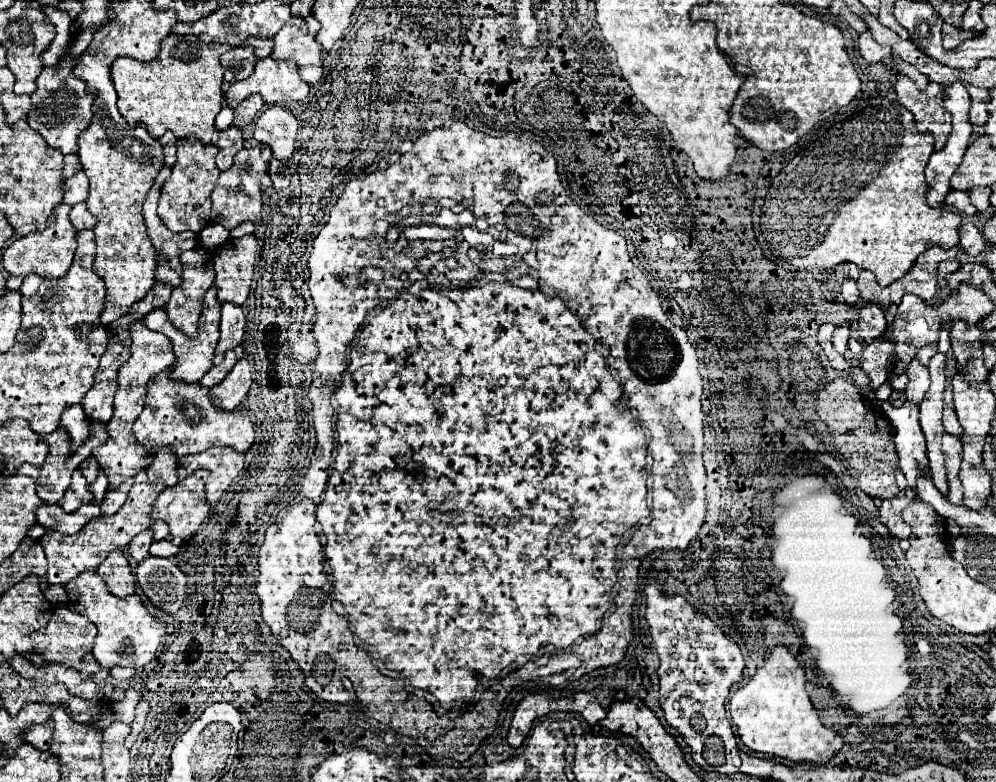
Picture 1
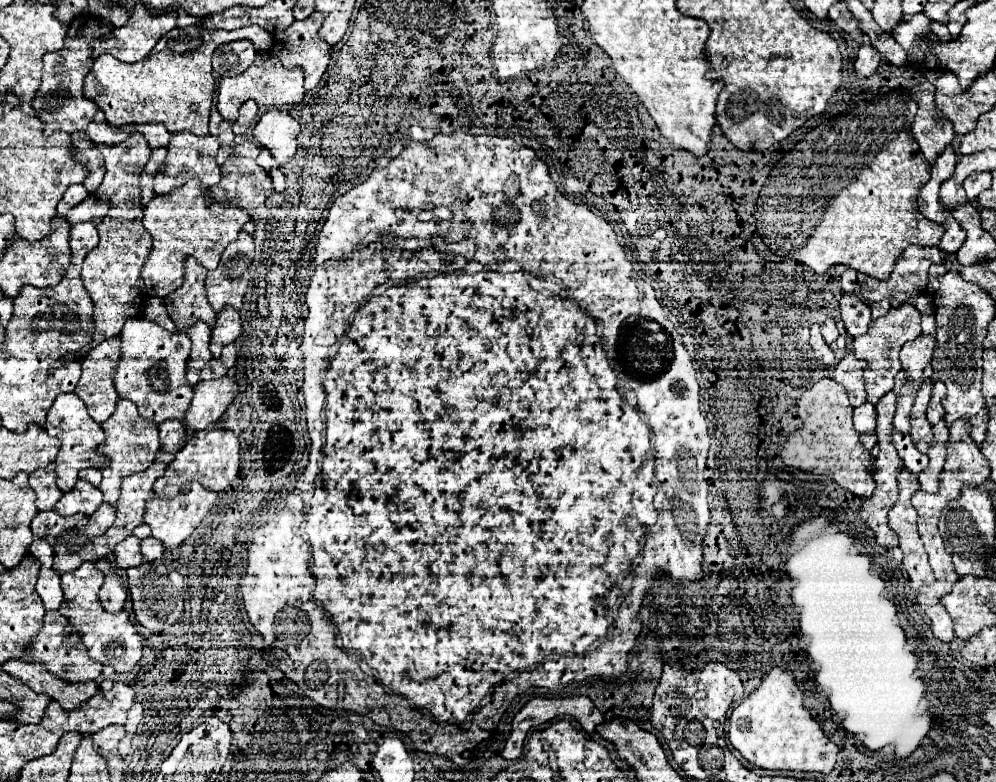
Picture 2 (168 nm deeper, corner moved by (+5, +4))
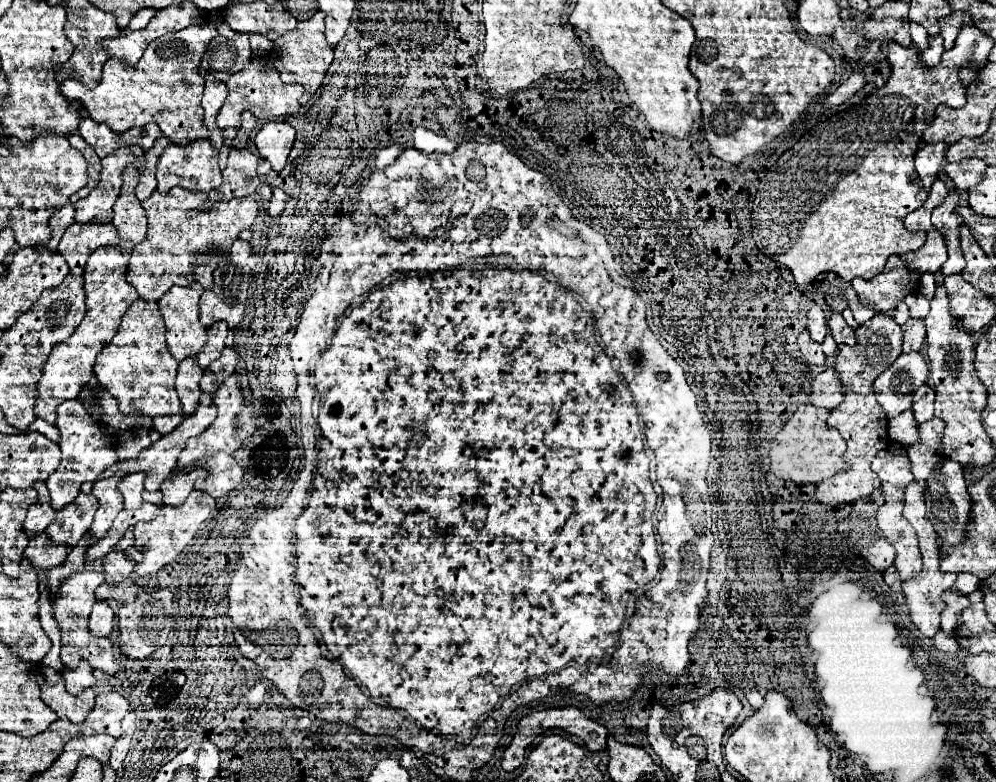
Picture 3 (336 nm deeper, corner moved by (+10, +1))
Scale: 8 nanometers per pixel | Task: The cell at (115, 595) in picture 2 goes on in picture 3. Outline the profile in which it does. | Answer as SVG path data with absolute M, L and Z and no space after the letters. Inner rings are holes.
M95 601L89 617L89 629L93 635L109 635L113 629L113 609L107 601Z

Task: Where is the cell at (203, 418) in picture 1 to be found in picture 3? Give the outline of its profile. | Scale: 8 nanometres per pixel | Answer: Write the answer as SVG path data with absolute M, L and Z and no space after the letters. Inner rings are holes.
M137 299L125 313L117 335L103 347L95 361L95 375L105 391L111 391L119 403L123 415L133 411L157 417L157 415L179 415L181 401L175 393L175 375L179 361L167 351L165 341L167 329L157 303Z

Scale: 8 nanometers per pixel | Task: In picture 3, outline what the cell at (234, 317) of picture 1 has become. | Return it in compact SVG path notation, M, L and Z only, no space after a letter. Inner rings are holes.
M219 321L219 323L213 323L209 329L207 329L207 345L201 349L201 353L197 355L197 363L205 369L209 367L211 361L219 359L223 347L227 345L227 337L229 337L231 329L227 327L227 323Z

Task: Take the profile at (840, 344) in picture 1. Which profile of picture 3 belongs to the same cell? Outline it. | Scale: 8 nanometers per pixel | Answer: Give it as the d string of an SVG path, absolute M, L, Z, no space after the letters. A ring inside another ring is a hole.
M821 311L821 313L817 313L817 315L813 315L813 313L809 313L809 315L807 315L807 329L809 329L809 333L811 333L811 339L813 339L813 341L823 343L823 339L825 339L825 337L827 337L827 333L829 333L827 319L825 319L823 311Z

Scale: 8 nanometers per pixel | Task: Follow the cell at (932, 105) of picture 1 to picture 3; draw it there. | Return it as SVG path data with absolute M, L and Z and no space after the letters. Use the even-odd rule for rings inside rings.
M925 143L925 147L921 147L915 153L915 169L917 169L919 179L927 191L941 171L941 163L945 159L947 147L949 147L947 143L933 143L933 145Z

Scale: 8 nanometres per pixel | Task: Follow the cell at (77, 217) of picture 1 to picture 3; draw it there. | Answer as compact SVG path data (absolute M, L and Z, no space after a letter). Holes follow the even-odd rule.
M121 147L101 159L101 181L99 185L83 199L75 203L75 221L77 223L109 223L113 219L113 203L121 189L121 173L125 165L135 163L135 157L127 147Z

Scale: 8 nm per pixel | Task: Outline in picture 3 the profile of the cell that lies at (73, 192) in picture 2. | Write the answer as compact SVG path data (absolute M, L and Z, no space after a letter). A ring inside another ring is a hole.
M67 203L65 207L61 207L59 211L55 211L55 215L51 215L49 219L49 227L51 227L51 239L47 241L49 249L57 249L57 243L63 235L63 231L75 223L75 207L73 203Z

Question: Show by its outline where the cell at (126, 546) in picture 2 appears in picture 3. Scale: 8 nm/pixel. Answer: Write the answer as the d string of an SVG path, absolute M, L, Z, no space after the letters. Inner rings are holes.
M113 551L103 557L103 569L105 569L107 583L125 581L133 573L133 567L135 567L135 561L127 559L123 551Z

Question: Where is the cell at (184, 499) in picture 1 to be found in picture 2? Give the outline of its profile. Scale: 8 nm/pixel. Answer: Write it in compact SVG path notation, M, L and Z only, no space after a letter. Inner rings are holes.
M192 482L192 490L188 494L178 494L176 498L170 498L170 500L154 496L148 502L148 508L146 508L146 514L144 514L144 524L150 526L152 538L160 540L162 546L164 546L164 550L174 550L176 546L184 544L186 538L200 526L200 522L204 520L204 516L212 510L216 498L218 498L216 492L204 488L198 482Z

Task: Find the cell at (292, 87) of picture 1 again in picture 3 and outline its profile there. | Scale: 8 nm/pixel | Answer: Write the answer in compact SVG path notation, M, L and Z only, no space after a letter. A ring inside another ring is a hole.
M253 57L245 63L245 67L239 73L233 73L227 81L227 99L217 115L217 125L221 129L227 127L239 127L241 125L241 113L251 111L257 119L281 119L287 115L295 115L299 111L299 97L303 95L303 85L287 85L279 79L279 71L275 69L273 61L269 57Z

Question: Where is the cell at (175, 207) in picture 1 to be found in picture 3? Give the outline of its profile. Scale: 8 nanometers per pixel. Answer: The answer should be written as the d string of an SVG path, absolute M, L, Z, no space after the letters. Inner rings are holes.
M207 139L201 141L193 141L189 145L175 145L171 143L169 147L163 149L159 163L157 163L157 189L159 191L169 191L171 187L179 185L183 189L189 191L211 191L217 189L221 185L221 171L217 167L217 149L211 147L211 143Z

